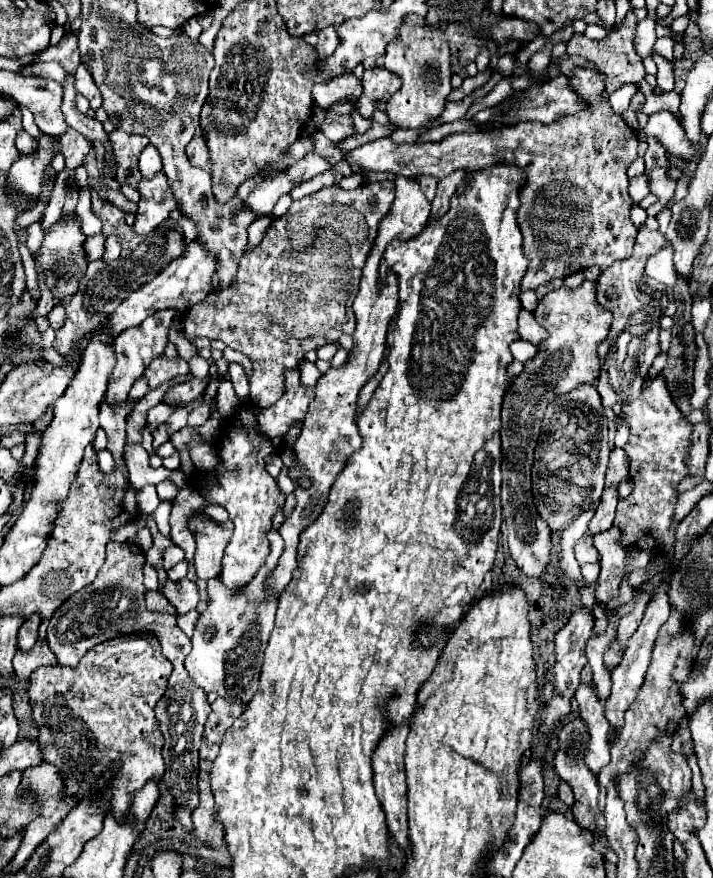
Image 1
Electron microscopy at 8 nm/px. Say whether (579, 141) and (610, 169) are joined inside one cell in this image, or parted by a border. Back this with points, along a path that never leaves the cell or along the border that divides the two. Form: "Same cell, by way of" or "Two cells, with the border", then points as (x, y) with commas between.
Same cell, by way of (605, 173)

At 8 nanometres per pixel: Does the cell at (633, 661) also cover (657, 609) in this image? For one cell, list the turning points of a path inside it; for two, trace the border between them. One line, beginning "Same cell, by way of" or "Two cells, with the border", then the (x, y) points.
Same cell, by way of (631, 657), (641, 631), (651, 624)

